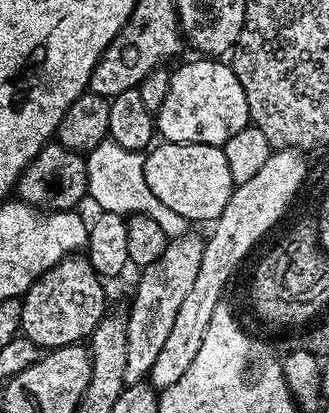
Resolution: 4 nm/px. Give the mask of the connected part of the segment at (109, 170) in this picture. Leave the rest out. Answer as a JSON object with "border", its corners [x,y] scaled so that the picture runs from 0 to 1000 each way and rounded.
{"border":[[[337,337],[313,341],[277,363],[261,380],[271,479],[298,496],[307,513],[347,516],[374,525],[404,516],[453,521],[502,559],[514,579],[562,571],[578,552],[578,538],[505,501],[444,441],[438,426],[441,373],[435,368],[383,366]]]}

